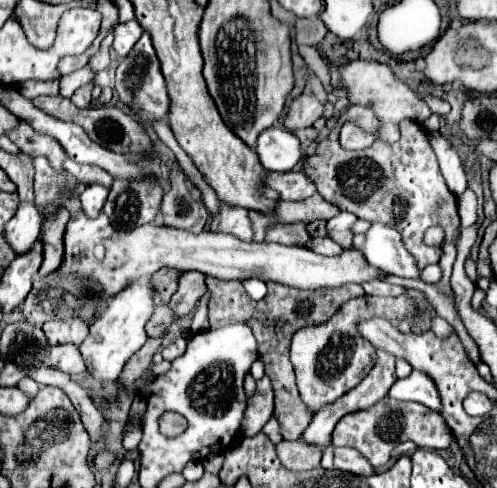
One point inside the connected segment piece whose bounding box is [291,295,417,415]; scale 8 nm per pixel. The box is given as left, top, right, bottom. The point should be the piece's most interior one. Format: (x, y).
(329, 359)

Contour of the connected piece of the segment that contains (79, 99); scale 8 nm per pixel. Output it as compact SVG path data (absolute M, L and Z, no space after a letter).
M91 81L91 83L87 83L87 85L83 85L83 87L79 87L75 93L73 93L73 97L71 97L71 101L77 105L77 107L87 107L89 105L89 97L91 97L91 91L93 91L93 87L95 87L95 83Z

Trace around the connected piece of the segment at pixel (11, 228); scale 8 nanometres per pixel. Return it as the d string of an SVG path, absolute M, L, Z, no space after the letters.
M21 203L15 217L5 227L5 237L15 253L25 253L41 235L43 213L35 203Z

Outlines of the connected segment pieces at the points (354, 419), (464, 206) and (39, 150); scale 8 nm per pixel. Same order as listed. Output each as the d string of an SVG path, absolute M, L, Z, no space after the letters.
M385 397L379 403L375 403L375 407L371 409L345 415L333 431L333 445L357 449L373 467L385 465L391 459L391 451L403 441L413 441L417 447L439 451L449 447L451 429L445 425L441 413L431 411L429 407L423 407L415 401L407 401L407 403L401 401L399 405L395 405L389 397Z
M471 189L465 191L465 195L461 195L459 199L459 217L461 217L461 231L471 227L477 221L477 197Z
M21 121L19 127L11 133L9 139L11 139L23 153L27 153L27 155L31 155L31 157L43 155L43 157L49 159L49 163L51 163L57 171L63 171L63 161L67 159L63 147L61 147L55 139L51 139L51 137L47 137L47 135L35 133L29 123Z

